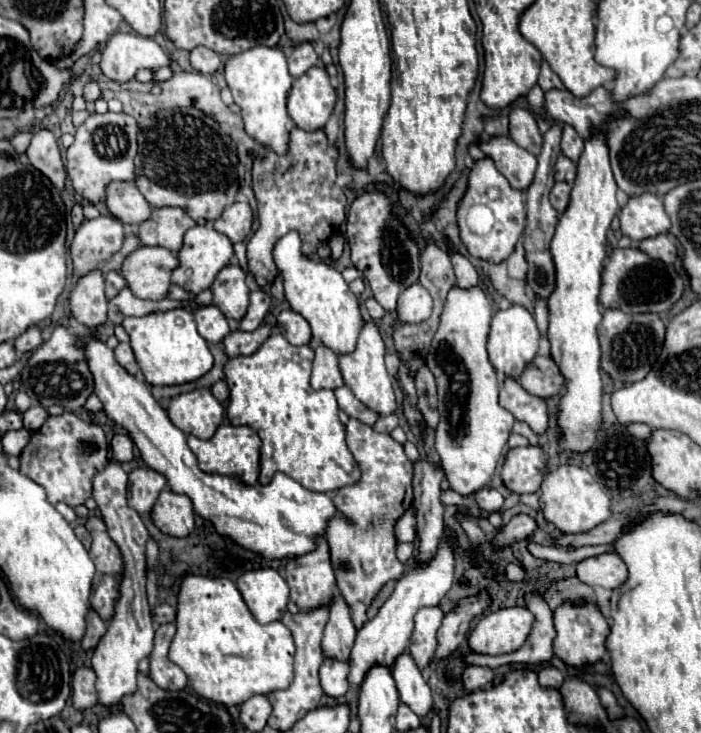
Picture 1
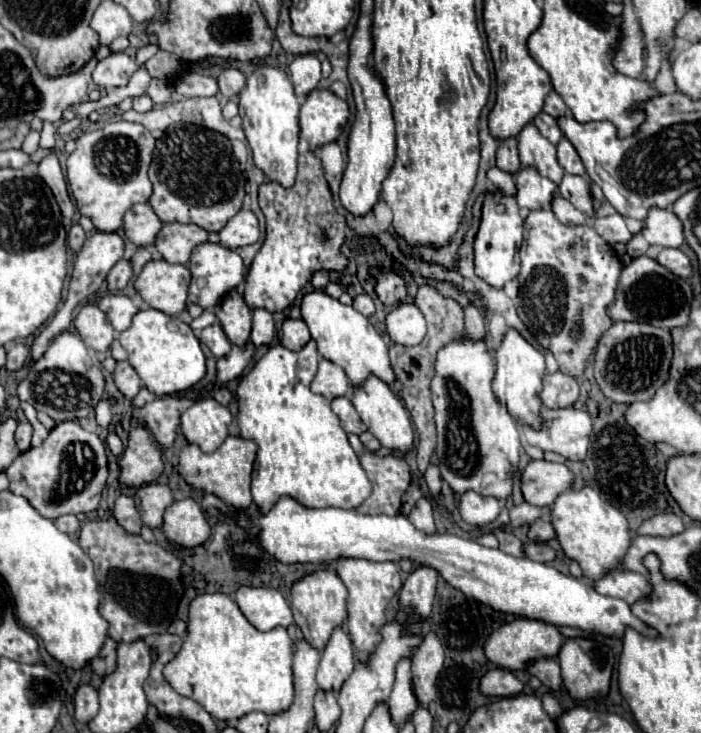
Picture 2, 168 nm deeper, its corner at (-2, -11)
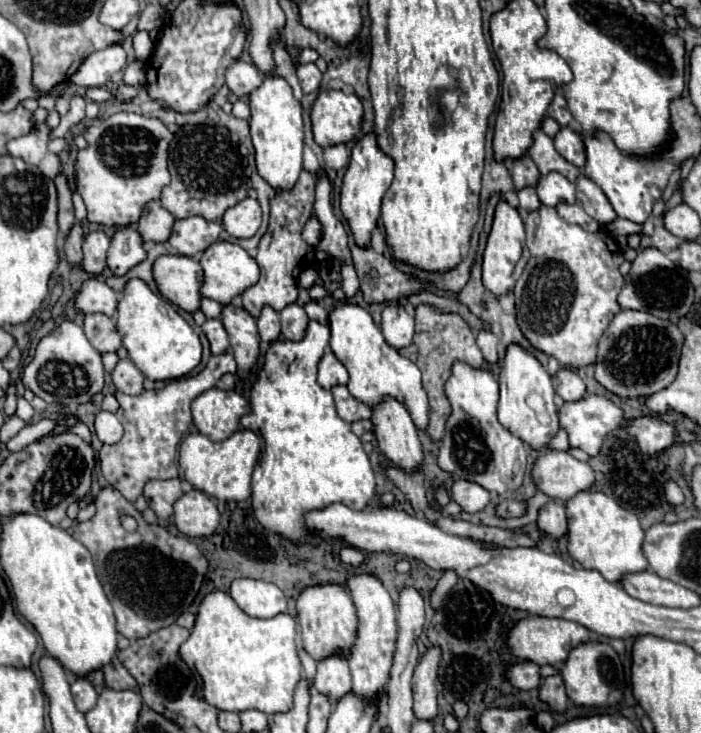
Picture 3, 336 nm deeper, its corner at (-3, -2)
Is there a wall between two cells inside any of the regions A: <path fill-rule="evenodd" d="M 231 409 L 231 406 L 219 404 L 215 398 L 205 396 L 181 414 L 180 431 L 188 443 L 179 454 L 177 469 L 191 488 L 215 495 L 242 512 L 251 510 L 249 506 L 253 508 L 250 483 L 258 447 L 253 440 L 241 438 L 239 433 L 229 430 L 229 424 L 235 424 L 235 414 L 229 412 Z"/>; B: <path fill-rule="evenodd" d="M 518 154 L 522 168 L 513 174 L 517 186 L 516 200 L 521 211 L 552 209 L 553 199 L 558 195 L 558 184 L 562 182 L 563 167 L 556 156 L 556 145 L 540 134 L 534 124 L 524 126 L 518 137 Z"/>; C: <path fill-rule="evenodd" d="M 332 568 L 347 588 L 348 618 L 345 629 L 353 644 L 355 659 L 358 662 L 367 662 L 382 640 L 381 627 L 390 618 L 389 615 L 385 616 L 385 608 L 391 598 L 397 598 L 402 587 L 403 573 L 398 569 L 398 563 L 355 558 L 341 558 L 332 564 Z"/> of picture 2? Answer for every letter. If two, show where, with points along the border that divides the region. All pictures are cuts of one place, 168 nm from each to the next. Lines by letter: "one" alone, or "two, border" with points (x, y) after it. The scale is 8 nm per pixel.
A: two, border (231, 432), (210, 452), (204, 451), (194, 443), (188, 443)
B: two, border (522, 167), (534, 167), (543, 176), (557, 184)
C: one

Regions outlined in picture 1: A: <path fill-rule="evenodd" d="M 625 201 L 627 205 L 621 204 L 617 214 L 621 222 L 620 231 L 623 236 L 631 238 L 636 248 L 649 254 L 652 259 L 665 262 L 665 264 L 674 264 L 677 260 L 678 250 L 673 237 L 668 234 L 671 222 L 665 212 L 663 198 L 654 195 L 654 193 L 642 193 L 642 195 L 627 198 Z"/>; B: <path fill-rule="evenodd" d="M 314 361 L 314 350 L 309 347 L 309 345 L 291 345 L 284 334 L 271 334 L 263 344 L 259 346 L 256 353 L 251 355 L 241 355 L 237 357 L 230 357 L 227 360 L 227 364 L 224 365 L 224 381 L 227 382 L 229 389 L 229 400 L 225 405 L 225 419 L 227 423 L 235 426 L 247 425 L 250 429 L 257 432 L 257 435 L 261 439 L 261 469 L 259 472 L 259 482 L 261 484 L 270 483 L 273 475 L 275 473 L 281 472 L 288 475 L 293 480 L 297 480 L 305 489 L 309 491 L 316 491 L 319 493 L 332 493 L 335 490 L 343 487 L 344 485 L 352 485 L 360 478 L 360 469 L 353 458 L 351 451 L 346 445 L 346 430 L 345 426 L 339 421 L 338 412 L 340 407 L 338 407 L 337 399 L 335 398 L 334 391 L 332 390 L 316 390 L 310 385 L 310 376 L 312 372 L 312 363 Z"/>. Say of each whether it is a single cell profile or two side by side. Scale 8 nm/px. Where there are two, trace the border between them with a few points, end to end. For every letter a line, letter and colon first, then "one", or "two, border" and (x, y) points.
A: two, border (667, 233), (660, 232), (653, 236), (647, 236), (635, 243)
B: one

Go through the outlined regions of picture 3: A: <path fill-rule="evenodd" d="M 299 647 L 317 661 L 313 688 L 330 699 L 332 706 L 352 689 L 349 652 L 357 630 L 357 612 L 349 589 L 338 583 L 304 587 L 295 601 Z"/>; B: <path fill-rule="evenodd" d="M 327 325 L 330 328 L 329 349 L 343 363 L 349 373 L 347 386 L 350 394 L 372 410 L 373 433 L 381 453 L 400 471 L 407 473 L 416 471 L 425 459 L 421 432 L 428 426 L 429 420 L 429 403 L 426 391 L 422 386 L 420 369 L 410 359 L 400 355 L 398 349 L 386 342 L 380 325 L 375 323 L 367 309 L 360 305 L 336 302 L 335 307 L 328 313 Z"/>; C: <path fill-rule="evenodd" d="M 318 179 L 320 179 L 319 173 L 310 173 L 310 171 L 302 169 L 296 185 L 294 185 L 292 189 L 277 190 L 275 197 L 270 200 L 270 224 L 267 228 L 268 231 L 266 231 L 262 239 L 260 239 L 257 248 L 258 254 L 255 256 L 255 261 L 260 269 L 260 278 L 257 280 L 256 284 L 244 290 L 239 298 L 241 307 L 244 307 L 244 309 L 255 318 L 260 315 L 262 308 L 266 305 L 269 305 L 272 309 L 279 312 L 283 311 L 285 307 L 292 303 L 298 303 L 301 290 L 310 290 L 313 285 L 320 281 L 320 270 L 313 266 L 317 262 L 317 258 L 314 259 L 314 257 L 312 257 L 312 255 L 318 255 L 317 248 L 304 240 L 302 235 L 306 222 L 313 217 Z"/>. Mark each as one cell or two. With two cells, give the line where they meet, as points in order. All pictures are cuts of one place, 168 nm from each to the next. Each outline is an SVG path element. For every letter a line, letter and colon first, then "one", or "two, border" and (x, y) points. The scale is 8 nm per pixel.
A: two, border (347, 657), (341, 652), (333, 652), (317, 661)
B: two, border (370, 407), (386, 395), (393, 396), (404, 405), (415, 427), (420, 432)
C: two, border (312, 266), (307, 267), (297, 277), (298, 286), (301, 289)

